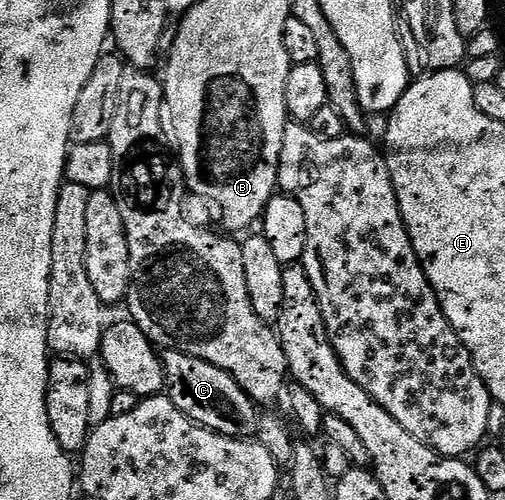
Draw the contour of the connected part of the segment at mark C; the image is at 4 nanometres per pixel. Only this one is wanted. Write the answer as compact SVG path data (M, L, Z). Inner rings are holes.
M177 349L163 350L162 360L166 395L194 424L232 438L250 439L259 432L255 402L229 373Z

